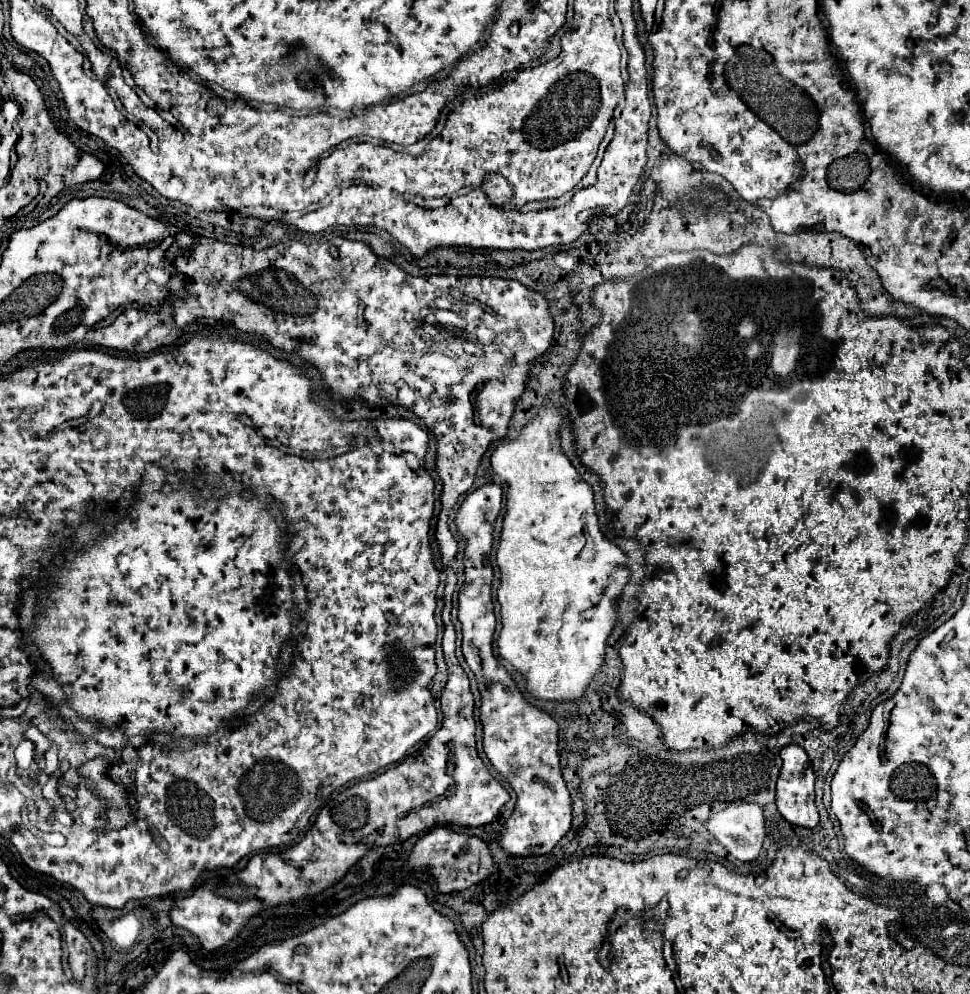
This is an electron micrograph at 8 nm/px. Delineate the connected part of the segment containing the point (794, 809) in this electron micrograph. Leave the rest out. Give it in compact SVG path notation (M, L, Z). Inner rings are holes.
M799 745L783 747L781 759L783 759L783 767L781 767L781 775L777 781L777 809L789 823L813 829L819 823L819 813L815 807L815 791L813 791L815 777L813 777L811 761L807 753L803 751L803 747Z

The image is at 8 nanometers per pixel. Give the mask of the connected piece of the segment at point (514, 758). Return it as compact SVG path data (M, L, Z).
M483 485L471 491L457 511L457 531L467 539L465 581L459 591L459 621L463 627L463 657L481 681L481 723L483 749L491 765L507 779L517 793L517 803L501 827L501 849L515 857L549 853L571 827L571 797L559 771L557 721L531 705L517 689L509 671L493 655L495 613L491 601L493 567L489 553L493 547L493 523L501 511L503 491L499 485Z

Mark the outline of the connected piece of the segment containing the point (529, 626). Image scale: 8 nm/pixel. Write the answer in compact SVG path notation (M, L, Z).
M547 405L533 421L529 421L521 435L511 441L511 443L503 443L499 445L493 455L491 455L491 465L493 471L503 477L503 481L507 483L507 515L503 521L503 533L501 533L501 543L499 543L499 551L497 551L497 565L501 569L501 587L497 593L497 599L501 603L501 623L503 629L499 633L499 653L503 659L507 659L519 673L525 675L527 679L527 689L529 693L533 693L539 699L557 699L557 701L577 701L583 697L583 691L587 687L587 683L591 681L591 677L597 673L597 669L603 665L603 655L605 655L605 643L607 637L615 625L615 603L617 597L621 595L621 589L625 587L627 579L629 579L629 569L627 569L627 557L623 555L623 551L613 545L611 541L607 541L603 537L603 533L599 531L597 525L597 515L595 515L595 505L593 505L593 491L591 487L581 479L581 475L577 473L577 469L571 465L571 461L565 457L565 453L559 447L559 425L561 425L561 413Z

